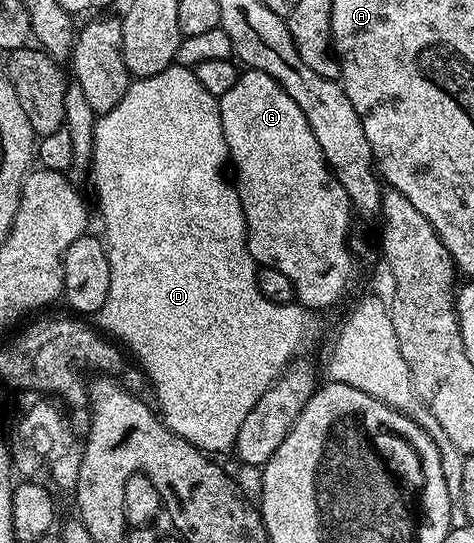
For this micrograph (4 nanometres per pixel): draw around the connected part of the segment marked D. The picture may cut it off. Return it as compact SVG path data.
M174 65L163 69L163 73L155 73L155 77L143 77L142 79L133 79L130 82L127 93L123 93L123 101L119 101L119 105L115 105L115 109L111 109L105 115L100 116L95 125L95 133L93 134L93 157L91 160L91 172L93 171L93 187L97 190L97 203L101 206L101 219L105 222L105 235L103 234L103 242L105 244L105 252L109 258L111 265L111 289L107 293L107 301L103 305L103 309L99 313L99 327L102 332L114 335L118 339L118 344L126 343L129 346L128 354L141 362L141 367L145 370L147 378L153 382L153 391L157 394L156 406L159 408L160 418L163 420L165 426L173 430L174 435L183 437L191 445L195 445L200 451L206 453L214 453L213 451L229 451L234 450L237 438L239 437L239 425L243 425L244 419L247 418L247 413L251 413L251 409L255 409L255 403L259 401L270 385L277 379L280 379L285 374L287 368L294 362L293 359L297 355L297 350L305 343L305 338L309 335L309 318L310 312L306 308L298 305L296 302L291 303L273 303L261 291L261 280L259 278L259 264L253 260L249 247L245 244L245 214L243 213L243 205L241 198L237 192L236 186L232 182L225 180L225 175L221 170L226 170L227 160L229 159L229 150L227 149L227 141L223 137L223 121L221 120L221 104L218 96L207 93L207 89L203 89L203 85L199 85L199 77L196 70Z

